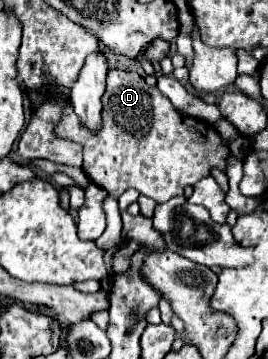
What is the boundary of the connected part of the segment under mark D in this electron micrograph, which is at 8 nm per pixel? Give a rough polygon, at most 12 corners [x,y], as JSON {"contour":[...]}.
{"contour":[[110,71],[98,135],[70,103],[56,133],[118,199],[164,203],[228,147],[138,73]]}

